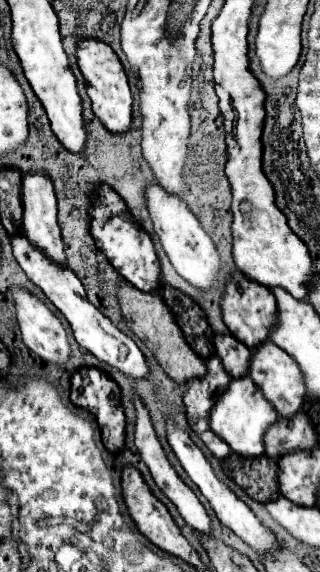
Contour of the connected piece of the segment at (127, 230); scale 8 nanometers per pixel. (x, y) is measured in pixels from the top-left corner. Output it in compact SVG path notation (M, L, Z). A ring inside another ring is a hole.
M104 184L98 190L98 198L94 204L96 208L92 208L90 232L96 240L96 246L104 252L110 264L124 276L124 280L128 280L142 292L154 292L162 276L160 276L160 260L156 256L152 238L140 228L140 224L136 224L136 220L132 220L132 214L128 212L124 200L120 200L120 196L110 186Z

